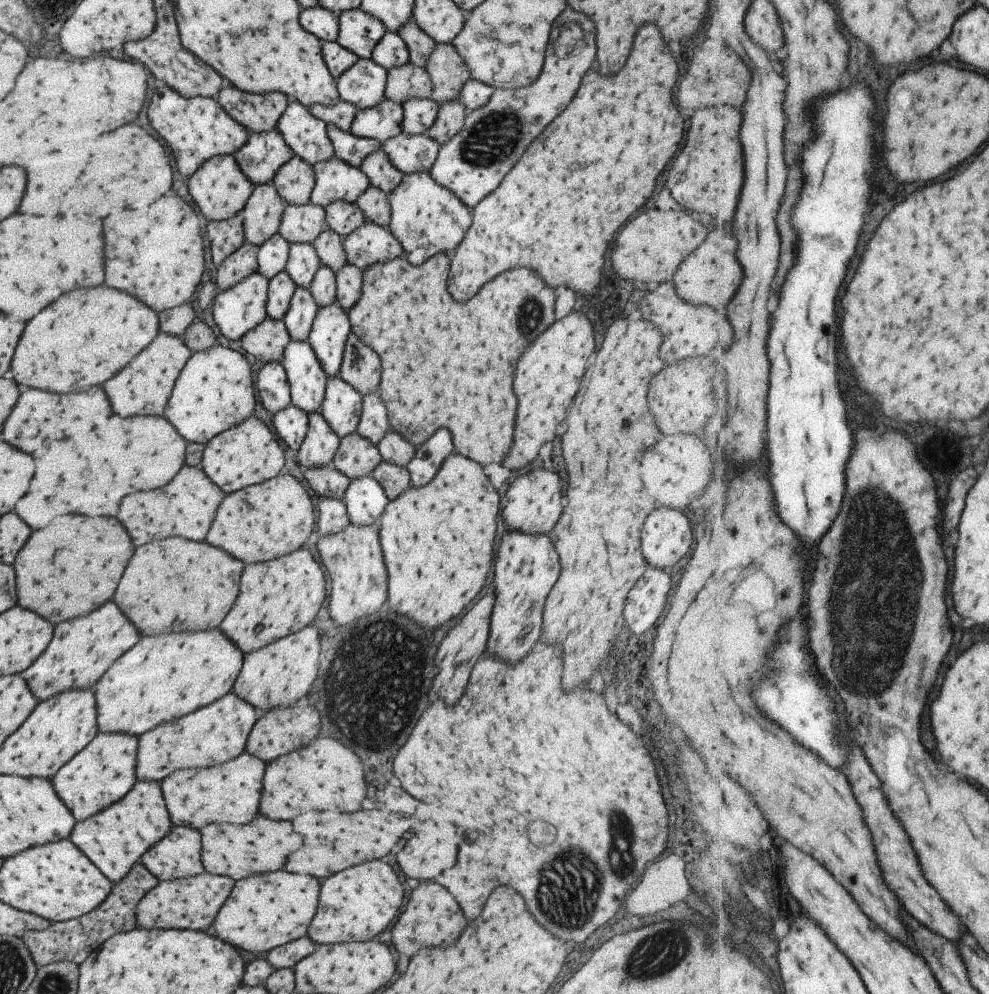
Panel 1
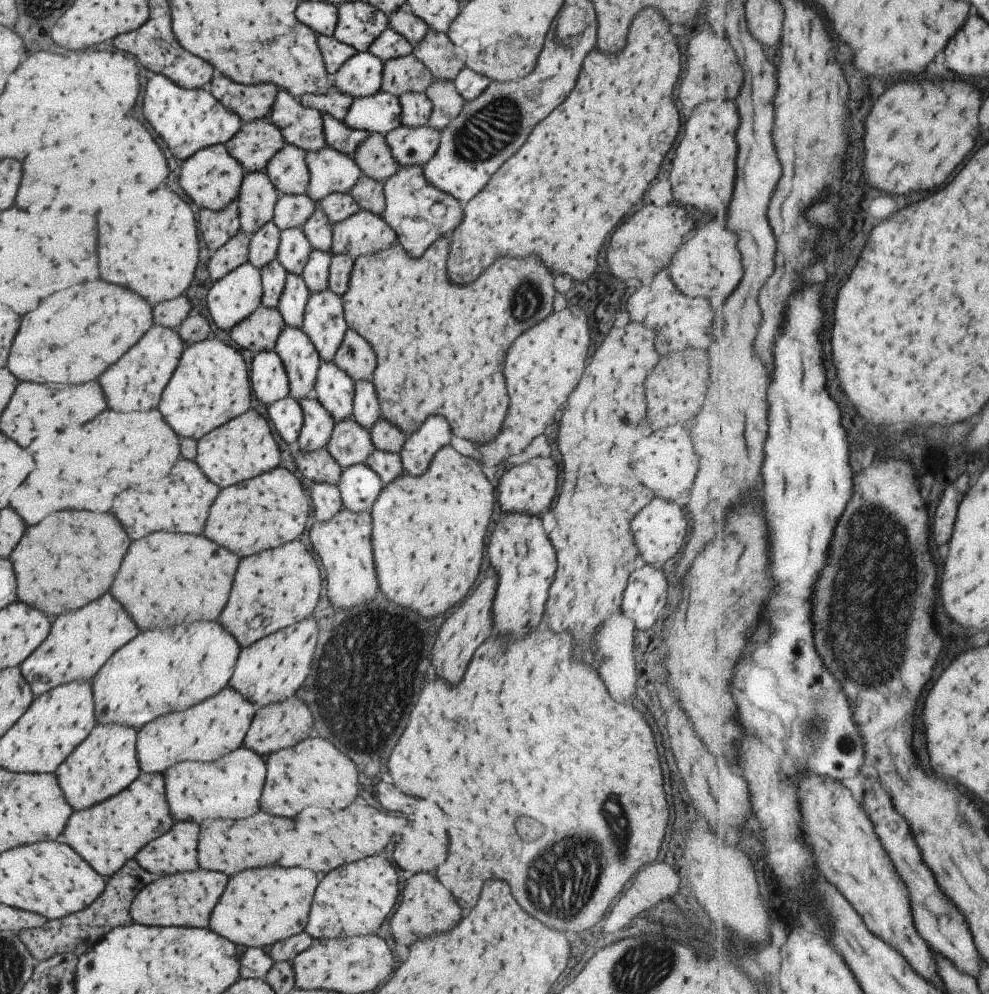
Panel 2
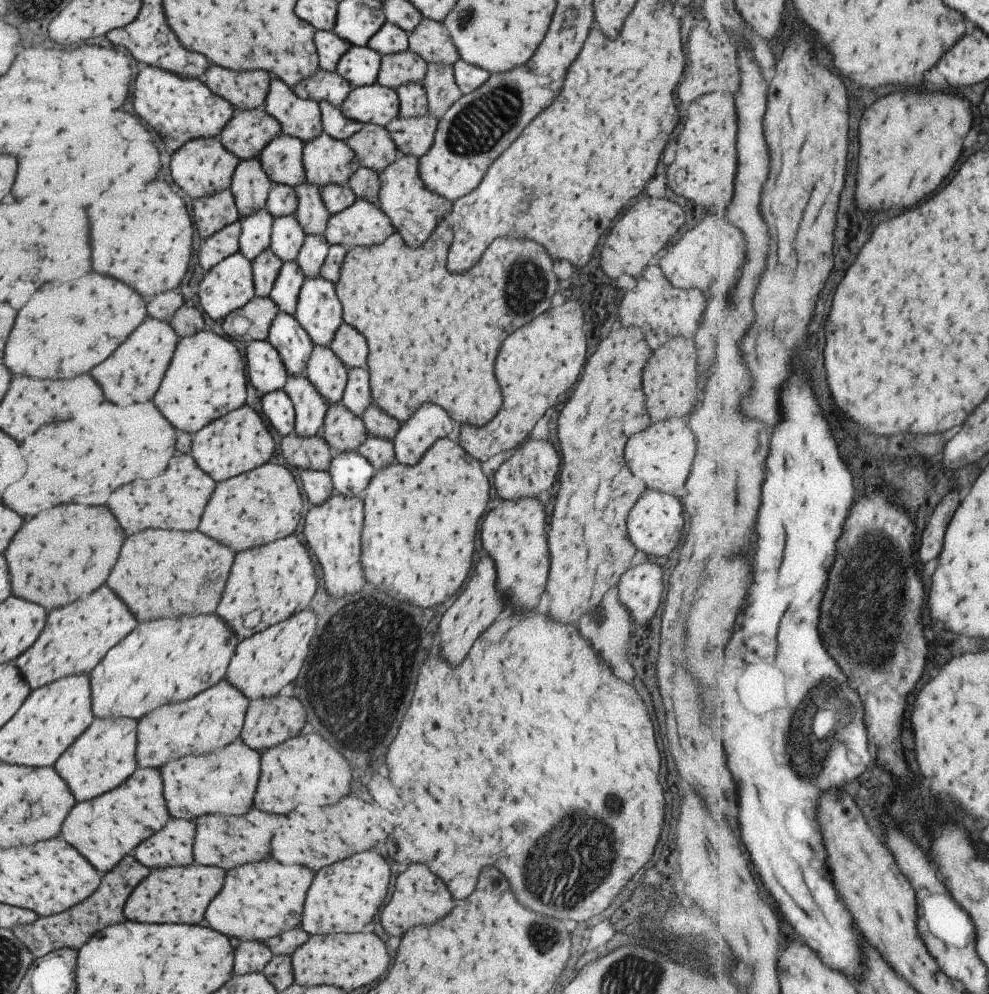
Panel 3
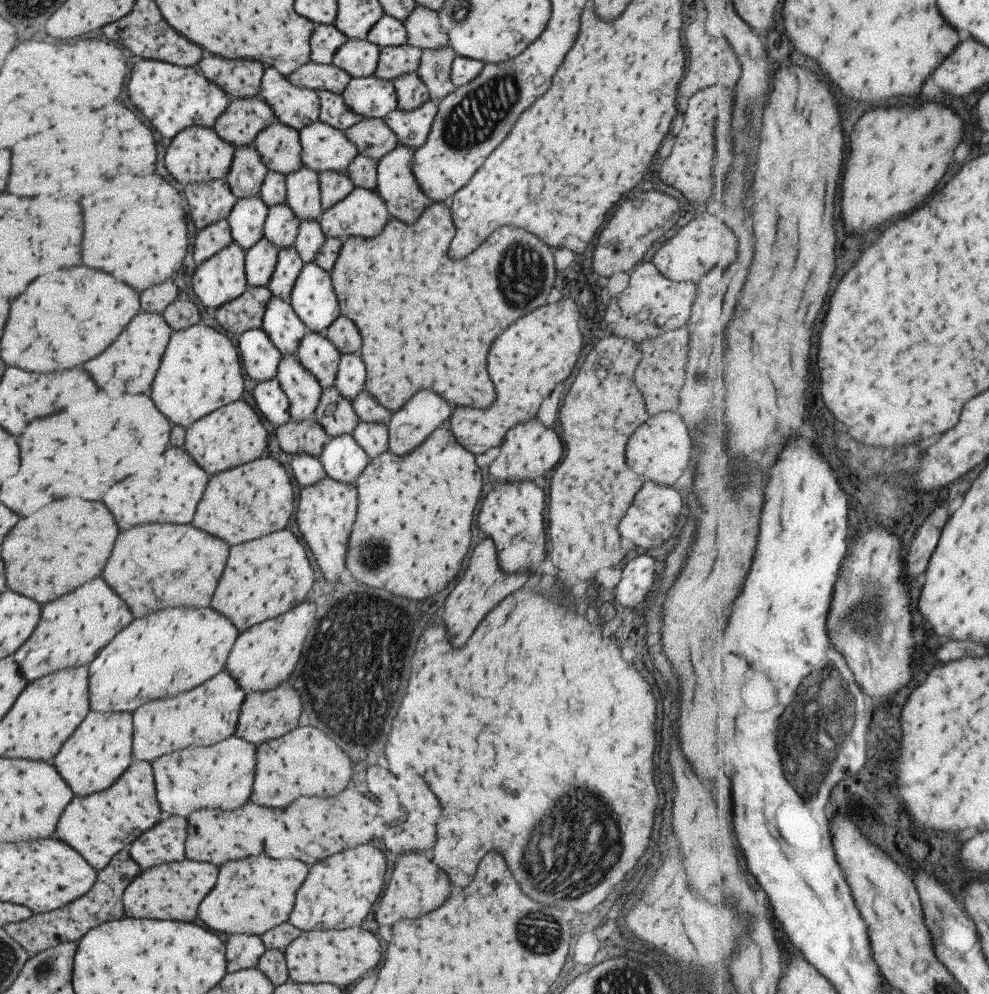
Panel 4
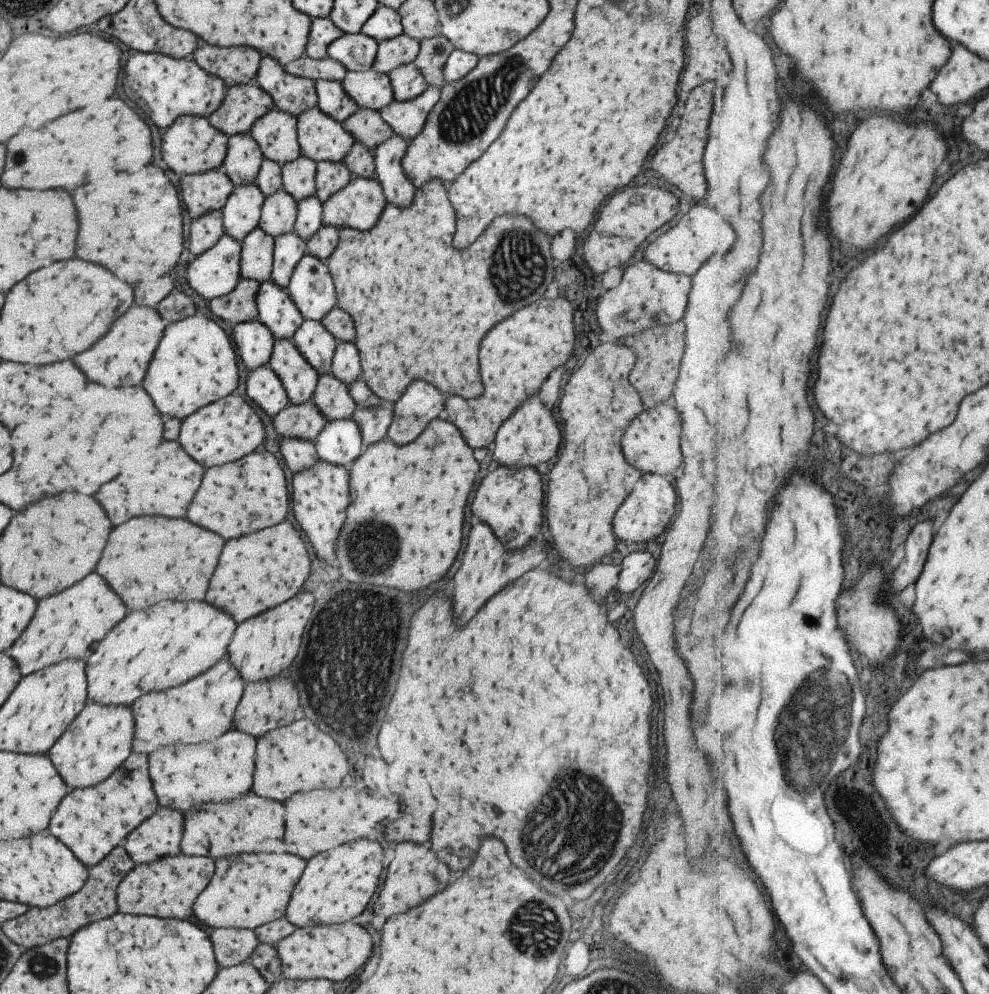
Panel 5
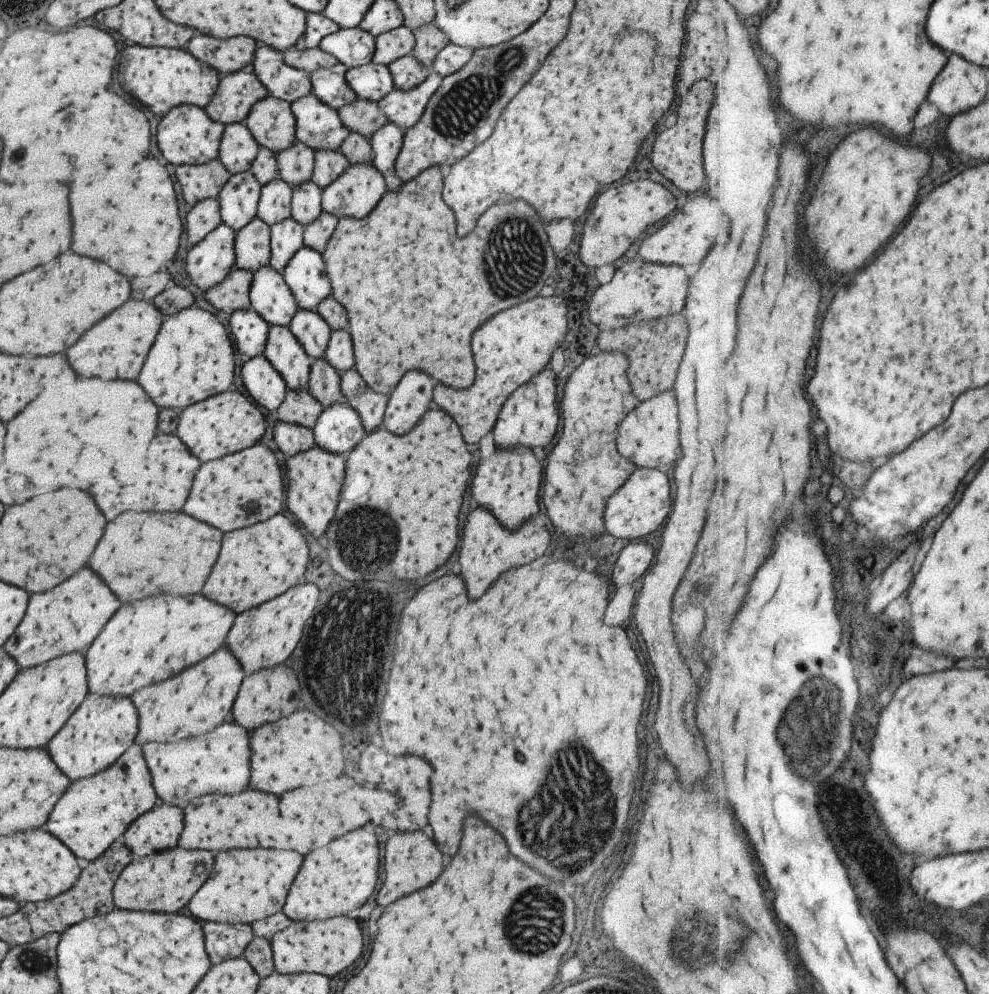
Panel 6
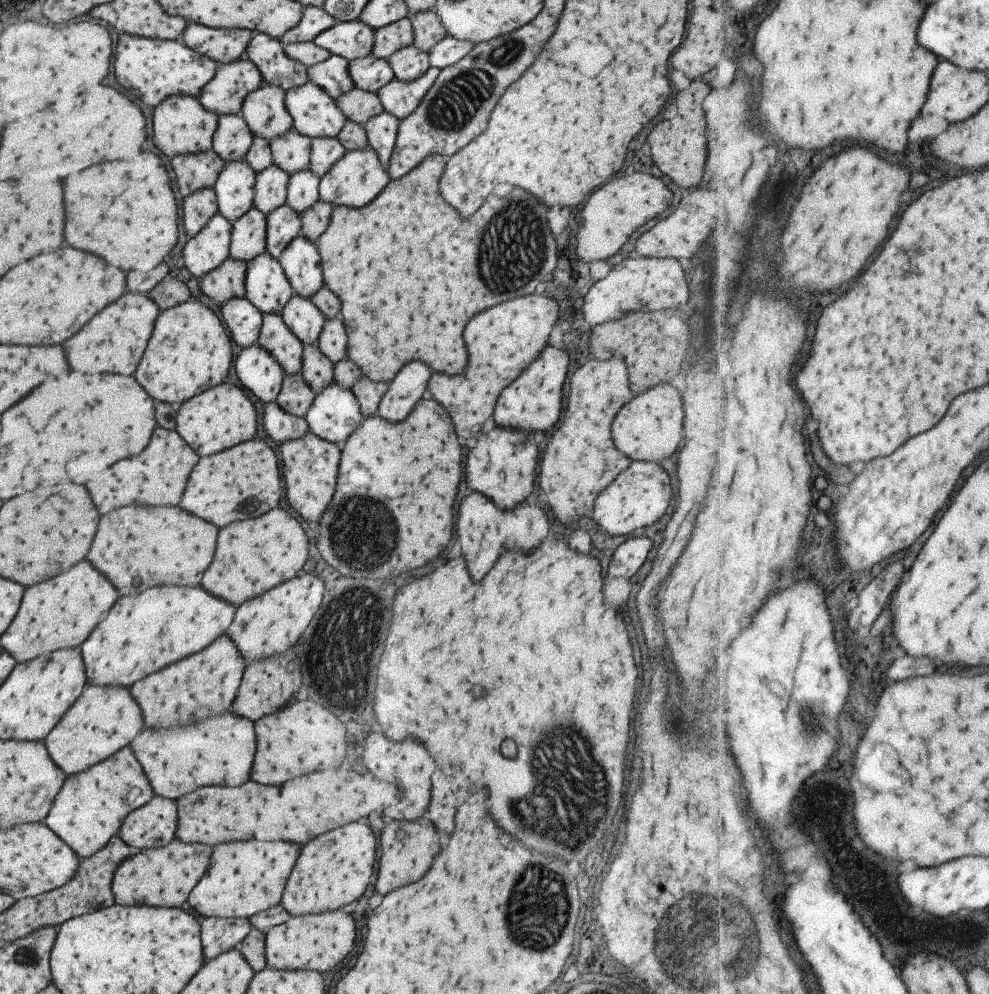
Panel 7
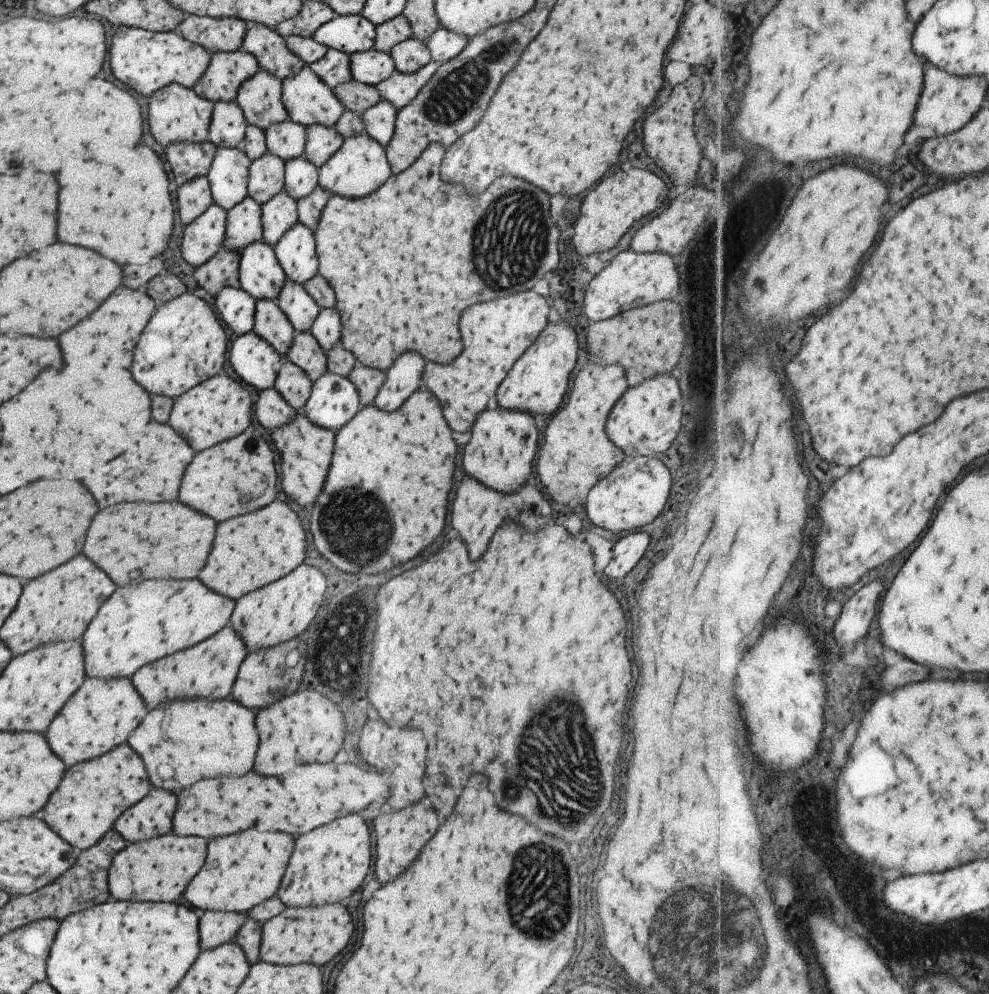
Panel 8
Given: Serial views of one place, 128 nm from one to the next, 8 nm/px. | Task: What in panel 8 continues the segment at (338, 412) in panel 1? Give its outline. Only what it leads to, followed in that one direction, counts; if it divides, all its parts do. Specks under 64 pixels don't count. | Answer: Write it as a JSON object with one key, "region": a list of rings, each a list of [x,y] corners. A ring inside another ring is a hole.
{"region":[[[286,278],[275,301],[295,331],[309,332],[320,308],[302,286]]]}

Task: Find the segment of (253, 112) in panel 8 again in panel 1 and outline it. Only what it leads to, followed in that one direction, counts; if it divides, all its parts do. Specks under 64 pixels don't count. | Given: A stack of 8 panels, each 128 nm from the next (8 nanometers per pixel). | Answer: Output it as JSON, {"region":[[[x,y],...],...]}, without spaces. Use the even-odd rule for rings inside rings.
{"region":[[[293,155],[285,164],[279,166],[270,183],[285,204],[291,206],[307,204],[314,185],[312,166]]]}

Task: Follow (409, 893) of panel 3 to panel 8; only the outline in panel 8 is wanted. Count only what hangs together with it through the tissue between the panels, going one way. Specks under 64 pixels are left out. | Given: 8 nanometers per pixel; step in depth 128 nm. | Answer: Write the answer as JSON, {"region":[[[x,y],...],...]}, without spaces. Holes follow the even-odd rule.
{"region":[[[421,802],[411,804],[399,812],[379,812],[373,818],[373,830],[375,830],[375,862],[373,862],[373,872],[381,884],[385,880],[395,878],[407,864],[417,856],[419,848],[423,842],[431,838],[431,832],[439,826],[437,814],[433,808],[423,806]],[[385,848],[385,850],[383,850]]]}

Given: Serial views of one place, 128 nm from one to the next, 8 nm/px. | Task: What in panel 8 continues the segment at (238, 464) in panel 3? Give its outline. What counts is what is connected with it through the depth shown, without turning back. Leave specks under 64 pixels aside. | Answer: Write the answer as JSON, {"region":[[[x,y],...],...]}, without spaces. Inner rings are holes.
{"region":[[[221,372],[175,398],[167,424],[175,432],[179,432],[179,436],[183,436],[183,440],[187,440],[187,444],[193,450],[203,450],[239,436],[250,426],[249,420],[251,420],[249,394],[245,388],[241,388],[239,382]]]}

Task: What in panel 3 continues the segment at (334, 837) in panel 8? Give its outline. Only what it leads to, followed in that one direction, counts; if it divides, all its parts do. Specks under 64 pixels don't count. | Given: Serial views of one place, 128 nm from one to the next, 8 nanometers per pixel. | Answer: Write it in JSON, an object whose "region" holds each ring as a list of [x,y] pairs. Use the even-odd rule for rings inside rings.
{"region":[[[371,850],[353,854],[341,862],[317,870],[305,892],[300,928],[308,935],[321,936],[368,930],[374,914],[382,907],[389,876],[389,865]]]}

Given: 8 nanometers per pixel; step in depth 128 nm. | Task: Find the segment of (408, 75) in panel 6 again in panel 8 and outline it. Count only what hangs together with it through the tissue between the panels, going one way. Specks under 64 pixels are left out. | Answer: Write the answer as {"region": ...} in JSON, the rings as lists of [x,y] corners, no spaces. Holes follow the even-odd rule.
{"region":[[[413,36],[393,46],[388,55],[393,61],[394,70],[401,74],[413,74],[430,61],[425,43]]]}

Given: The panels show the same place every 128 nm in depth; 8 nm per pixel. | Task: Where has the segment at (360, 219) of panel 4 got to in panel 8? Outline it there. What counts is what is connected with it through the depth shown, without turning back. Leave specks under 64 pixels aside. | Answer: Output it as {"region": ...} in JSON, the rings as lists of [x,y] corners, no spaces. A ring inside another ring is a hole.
{"region":[[[365,133],[359,136],[344,138],[339,150],[317,169],[318,185],[335,196],[343,198],[359,198],[383,184],[391,176],[389,163],[386,159],[384,148],[375,140],[371,140]]]}

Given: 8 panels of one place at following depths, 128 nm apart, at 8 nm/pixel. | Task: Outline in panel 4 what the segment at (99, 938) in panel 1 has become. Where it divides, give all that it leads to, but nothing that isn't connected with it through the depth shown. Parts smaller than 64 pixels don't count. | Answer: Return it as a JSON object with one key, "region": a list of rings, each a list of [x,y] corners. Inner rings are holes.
{"region":[[[128,849],[120,850],[111,858],[109,864],[96,871],[96,879],[89,892],[72,900],[61,908],[43,914],[32,914],[23,922],[5,924],[4,931],[11,940],[15,940],[30,957],[46,948],[55,948],[64,942],[78,942],[78,940],[94,926],[102,922],[119,920],[123,917],[122,894],[127,885],[141,872],[141,868],[133,862]]]}

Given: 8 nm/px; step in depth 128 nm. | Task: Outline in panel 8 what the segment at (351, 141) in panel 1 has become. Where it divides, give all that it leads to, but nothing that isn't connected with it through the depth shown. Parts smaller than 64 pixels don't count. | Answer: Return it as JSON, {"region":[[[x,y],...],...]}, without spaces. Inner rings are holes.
{"region":[[[328,48],[323,58],[312,62],[308,67],[330,89],[352,79],[348,54],[332,48]]]}

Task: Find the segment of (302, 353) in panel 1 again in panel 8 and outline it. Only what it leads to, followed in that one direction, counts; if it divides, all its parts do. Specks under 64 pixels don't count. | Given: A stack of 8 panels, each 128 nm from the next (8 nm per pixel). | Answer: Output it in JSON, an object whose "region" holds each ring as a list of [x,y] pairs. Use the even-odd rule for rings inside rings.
{"region":[[[263,239],[239,251],[238,284],[255,300],[276,300],[286,276],[274,250]]]}

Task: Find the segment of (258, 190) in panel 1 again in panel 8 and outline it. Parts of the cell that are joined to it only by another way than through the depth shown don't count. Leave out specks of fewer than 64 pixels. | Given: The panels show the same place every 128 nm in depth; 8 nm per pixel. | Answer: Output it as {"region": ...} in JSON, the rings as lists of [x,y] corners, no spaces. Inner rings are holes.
{"region":[[[213,103],[207,136],[216,148],[235,148],[242,142],[245,128],[247,124],[237,103]]]}

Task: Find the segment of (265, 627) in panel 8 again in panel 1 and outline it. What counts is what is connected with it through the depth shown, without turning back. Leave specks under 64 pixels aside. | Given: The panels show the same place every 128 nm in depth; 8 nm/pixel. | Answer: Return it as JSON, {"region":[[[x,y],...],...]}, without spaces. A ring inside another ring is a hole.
{"region":[[[311,623],[255,652],[243,654],[239,674],[233,683],[233,694],[247,702],[258,713],[277,707],[291,708],[303,703],[303,698],[317,674],[317,656],[319,656],[319,636]]]}

